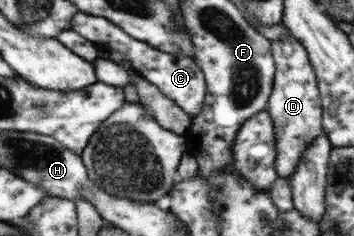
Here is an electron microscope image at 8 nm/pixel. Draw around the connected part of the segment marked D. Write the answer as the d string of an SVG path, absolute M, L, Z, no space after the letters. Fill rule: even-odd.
M291 35L285 36L271 42L271 53L275 58L276 72L264 110L275 125L276 174L289 181L301 154L322 134L323 109L318 80L304 45Z

